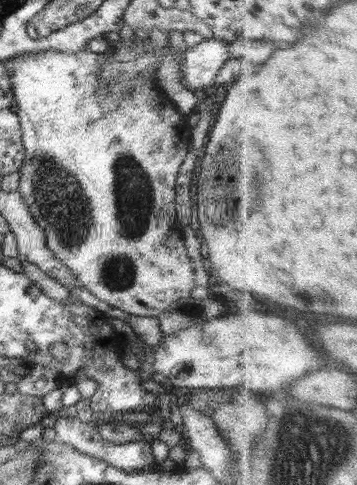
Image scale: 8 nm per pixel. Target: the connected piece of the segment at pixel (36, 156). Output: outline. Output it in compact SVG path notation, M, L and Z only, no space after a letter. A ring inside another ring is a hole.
M86 48L78 52L46 49L37 53L20 53L3 62L10 75L13 99L16 100L18 106L16 114L21 124L21 139L25 150L25 157L19 170L17 191L22 195L29 212L32 213L39 227L45 232L46 246L54 252L70 272L74 273L82 287L102 302L124 310L126 314L157 318L162 312L168 311L172 307L172 302L190 297L194 288L195 272L184 245L181 225L177 221L174 207L175 184L181 164L191 148L193 127L189 125L187 116L171 107L172 102L158 88L155 80L144 81L141 76L133 76L132 78L136 78L137 86L123 86L126 81L118 81L119 86L115 90L111 90L112 83L110 81L101 84L101 66L110 61L111 54L94 53Z

